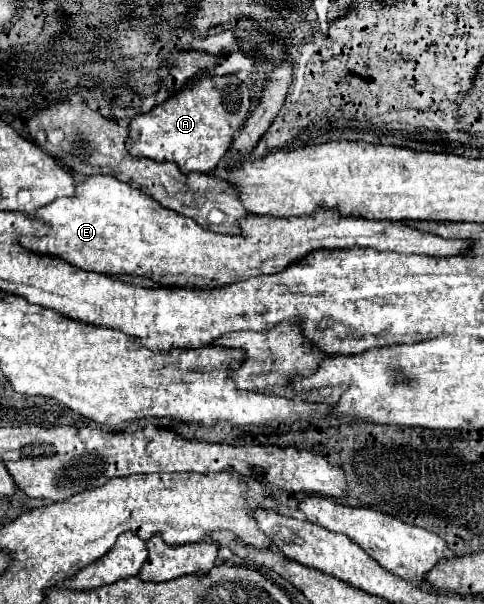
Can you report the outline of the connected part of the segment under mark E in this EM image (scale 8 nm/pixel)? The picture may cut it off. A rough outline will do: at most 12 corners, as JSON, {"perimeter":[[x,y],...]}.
{"perimeter":[[115,176],[31,218],[37,254],[221,288],[319,248],[453,256],[467,240],[319,210],[225,236]]}

